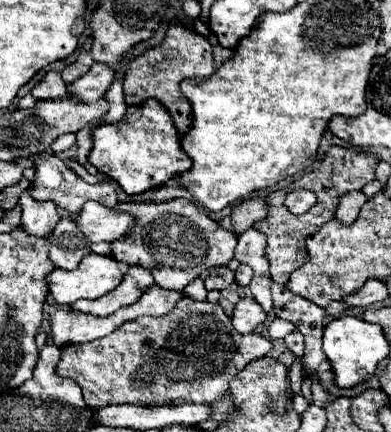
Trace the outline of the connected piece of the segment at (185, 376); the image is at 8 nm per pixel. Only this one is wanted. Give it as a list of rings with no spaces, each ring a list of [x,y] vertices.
[[[183,297],[163,317],[139,317],[119,325],[111,335],[77,345],[63,345],[57,363],[57,375],[79,383],[89,407],[107,407],[115,403],[131,405],[183,405],[183,403],[215,403],[229,393],[231,379],[251,361],[265,357],[273,349],[273,341],[259,335],[241,335],[235,331],[231,317],[219,303],[195,301]]]

